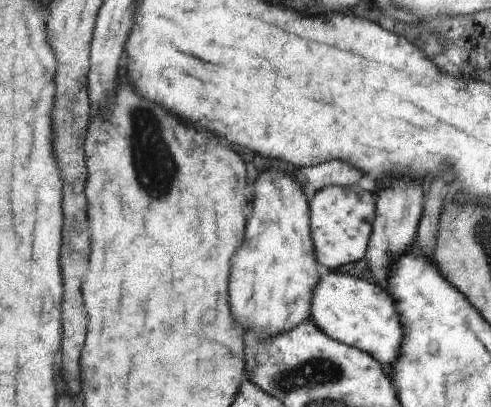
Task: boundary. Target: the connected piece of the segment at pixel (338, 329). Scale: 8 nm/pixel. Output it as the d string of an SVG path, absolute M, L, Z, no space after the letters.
M325 271L313 290L309 318L330 338L370 353L379 363L393 366L401 353L405 330L389 291L351 274Z

